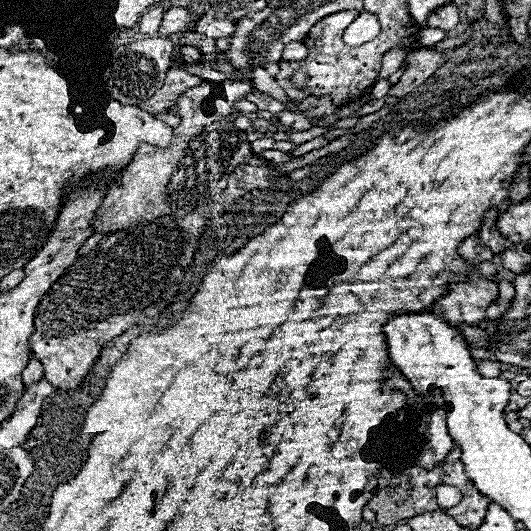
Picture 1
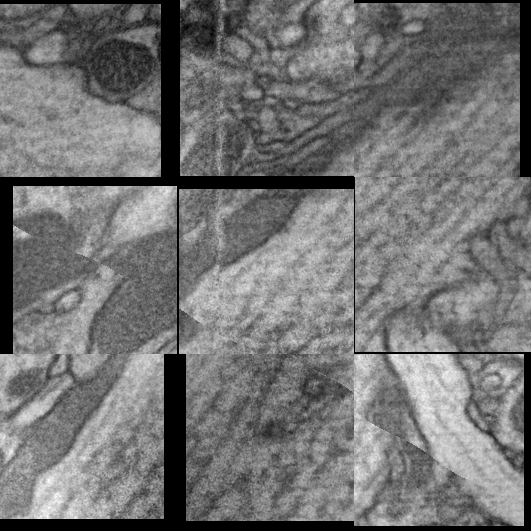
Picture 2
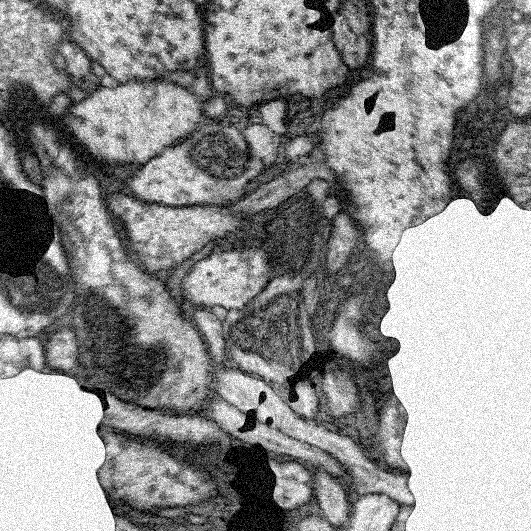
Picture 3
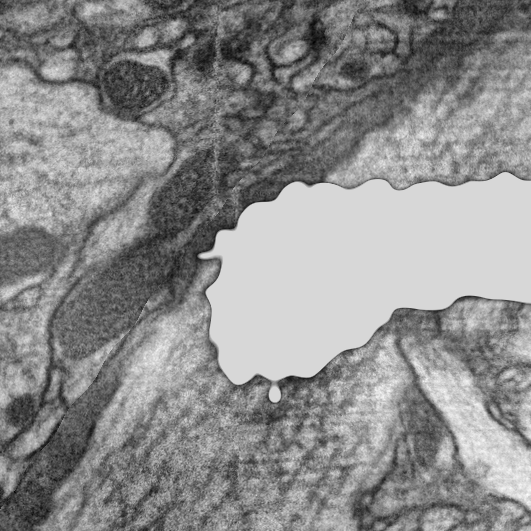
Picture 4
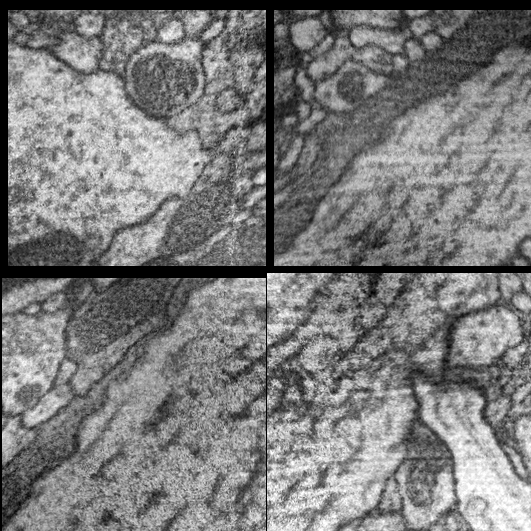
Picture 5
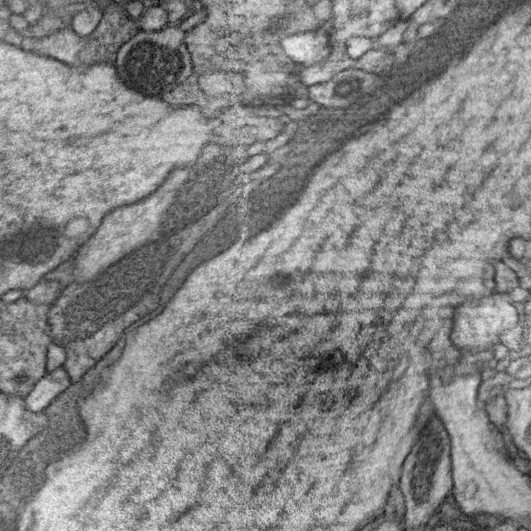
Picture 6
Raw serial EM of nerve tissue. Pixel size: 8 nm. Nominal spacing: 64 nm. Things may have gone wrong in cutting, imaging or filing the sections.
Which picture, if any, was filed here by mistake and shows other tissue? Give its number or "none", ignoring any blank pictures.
3

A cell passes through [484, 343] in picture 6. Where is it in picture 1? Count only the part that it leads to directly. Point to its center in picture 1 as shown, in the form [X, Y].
[465, 306]

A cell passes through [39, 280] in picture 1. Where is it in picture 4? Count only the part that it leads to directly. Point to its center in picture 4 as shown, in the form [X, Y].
[2, 362]

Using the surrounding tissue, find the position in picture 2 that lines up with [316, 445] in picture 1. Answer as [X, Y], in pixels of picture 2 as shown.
[325, 447]

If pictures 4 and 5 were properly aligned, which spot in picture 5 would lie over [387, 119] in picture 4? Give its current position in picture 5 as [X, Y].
[380, 143]

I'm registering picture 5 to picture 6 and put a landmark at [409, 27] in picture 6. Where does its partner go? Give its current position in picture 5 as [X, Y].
[408, 33]

